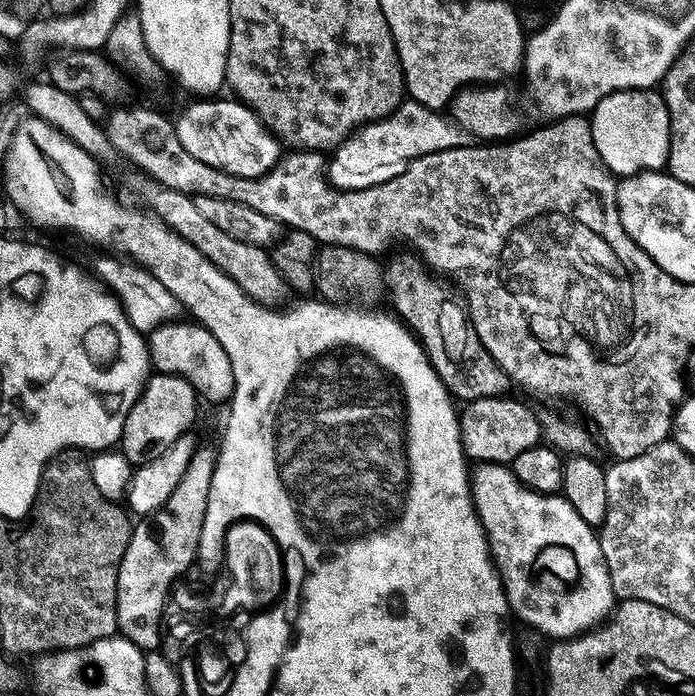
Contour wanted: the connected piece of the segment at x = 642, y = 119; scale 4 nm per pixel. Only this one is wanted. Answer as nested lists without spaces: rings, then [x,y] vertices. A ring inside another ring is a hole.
[[[626,88],[621,92],[610,94],[602,98],[602,102],[598,102],[598,106],[592,109],[590,119],[594,146],[598,146],[598,154],[613,176],[617,178],[633,176],[644,169],[660,170],[667,165],[670,146],[670,114],[666,110],[664,97],[659,91],[650,88]]]

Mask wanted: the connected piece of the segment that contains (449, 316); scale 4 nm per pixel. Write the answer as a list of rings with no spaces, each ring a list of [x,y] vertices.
[[[405,253],[404,255],[398,254],[388,264],[385,263],[383,271],[385,287],[387,293],[390,296],[392,294],[392,304],[396,307],[395,315],[415,333],[420,343],[423,344],[428,354],[428,361],[434,366],[446,390],[460,402],[505,395],[509,391],[507,388],[510,388],[509,378],[502,370],[502,366],[494,362],[486,346],[482,346],[482,338],[478,338],[478,330],[474,330],[472,317],[468,314],[463,295],[451,283],[432,275],[424,262],[413,253]]]

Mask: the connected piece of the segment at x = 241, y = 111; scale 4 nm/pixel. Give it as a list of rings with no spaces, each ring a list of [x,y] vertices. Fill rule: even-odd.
[[[200,98],[180,117],[175,117],[178,142],[206,166],[214,166],[238,178],[258,178],[268,173],[282,158],[282,145],[245,104],[235,98]]]

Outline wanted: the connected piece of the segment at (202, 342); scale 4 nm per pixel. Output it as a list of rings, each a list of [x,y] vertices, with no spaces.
[[[169,322],[162,325],[161,328],[156,328],[147,333],[146,343],[148,345],[148,355],[152,357],[152,368],[157,373],[166,376],[181,376],[182,379],[188,380],[201,401],[209,400],[212,404],[220,404],[223,400],[224,403],[231,401],[236,379],[234,378],[234,366],[222,346],[222,342],[218,342],[218,338],[214,338],[214,334],[210,334],[210,330],[206,330],[199,323],[184,323]]]

